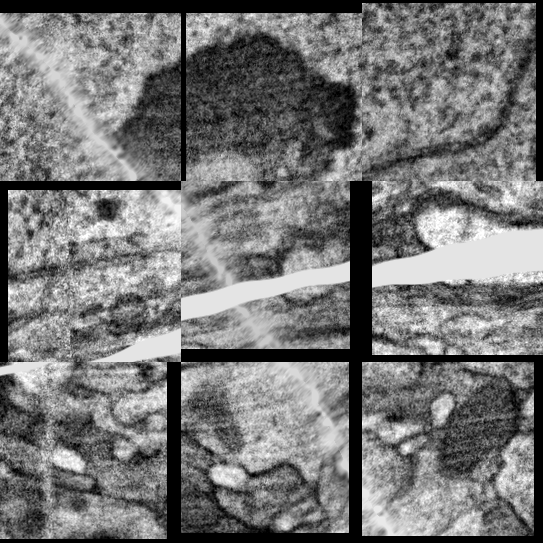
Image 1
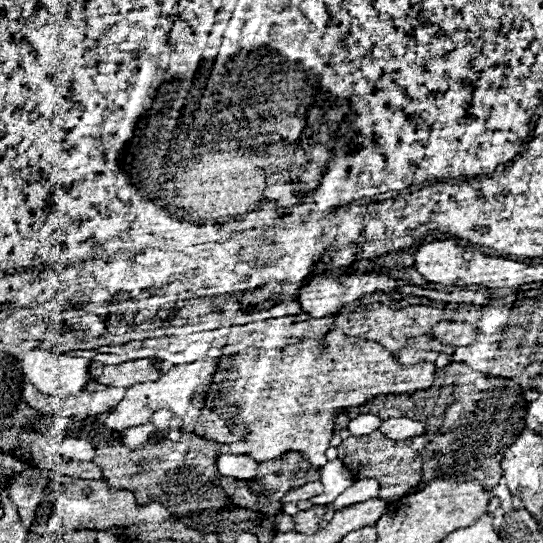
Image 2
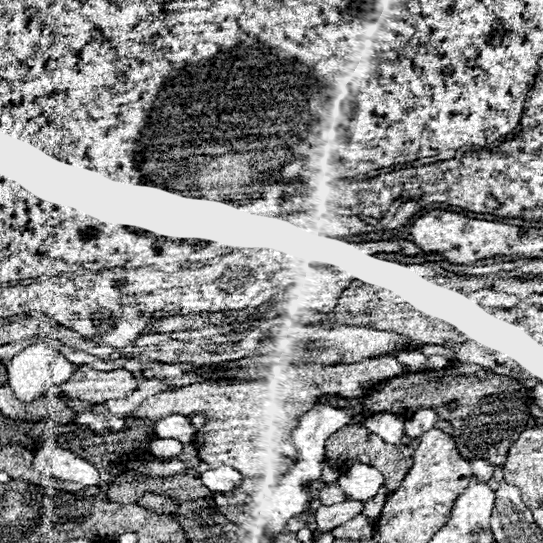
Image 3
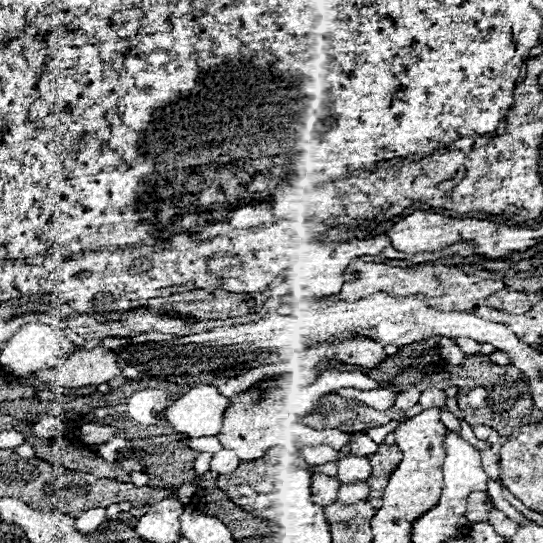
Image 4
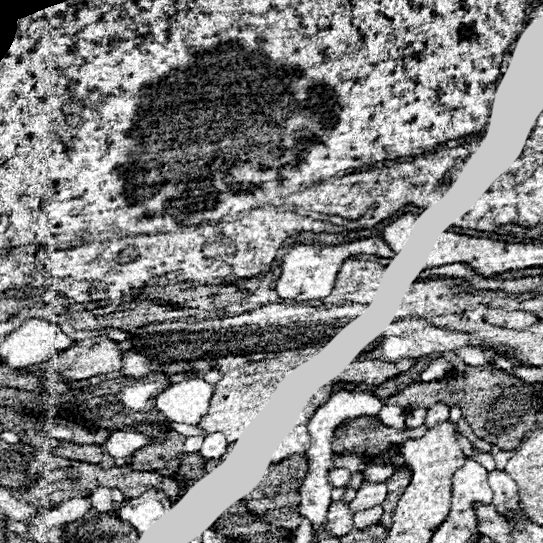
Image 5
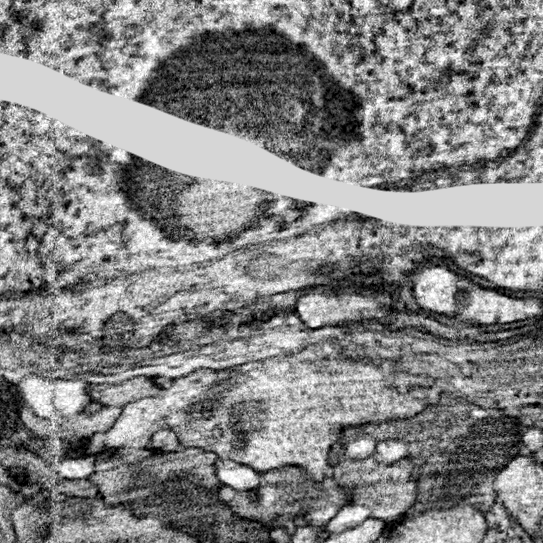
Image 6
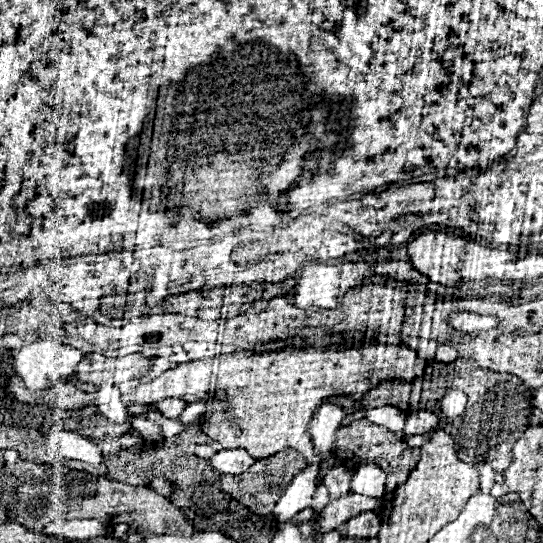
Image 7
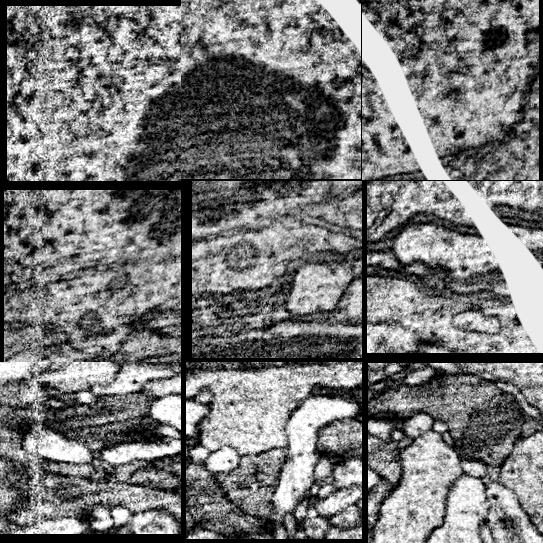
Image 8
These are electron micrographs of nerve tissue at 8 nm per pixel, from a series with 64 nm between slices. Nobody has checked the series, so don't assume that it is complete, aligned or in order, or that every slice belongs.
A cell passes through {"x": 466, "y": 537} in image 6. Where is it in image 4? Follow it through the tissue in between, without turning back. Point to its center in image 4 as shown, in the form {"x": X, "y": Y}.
{"x": 415, "y": 487}

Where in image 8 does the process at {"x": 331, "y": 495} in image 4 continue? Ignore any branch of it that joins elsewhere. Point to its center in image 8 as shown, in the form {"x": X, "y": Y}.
{"x": 315, "y": 526}

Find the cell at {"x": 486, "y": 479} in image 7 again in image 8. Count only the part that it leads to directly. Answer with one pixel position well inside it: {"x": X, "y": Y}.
{"x": 475, "y": 469}

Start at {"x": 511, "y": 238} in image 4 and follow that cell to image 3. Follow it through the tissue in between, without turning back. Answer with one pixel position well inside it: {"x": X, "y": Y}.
{"x": 463, "y": 241}

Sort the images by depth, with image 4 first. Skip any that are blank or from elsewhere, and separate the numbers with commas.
4, 5, 8, 3, 7, 1, 2, 6

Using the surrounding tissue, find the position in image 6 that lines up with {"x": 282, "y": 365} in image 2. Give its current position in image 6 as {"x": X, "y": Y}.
{"x": 280, "y": 375}

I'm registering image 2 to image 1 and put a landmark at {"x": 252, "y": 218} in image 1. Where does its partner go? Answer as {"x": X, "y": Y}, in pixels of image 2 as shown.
{"x": 270, "y": 246}

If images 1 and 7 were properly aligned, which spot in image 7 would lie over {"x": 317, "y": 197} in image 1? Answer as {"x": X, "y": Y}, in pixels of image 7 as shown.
{"x": 335, "y": 229}

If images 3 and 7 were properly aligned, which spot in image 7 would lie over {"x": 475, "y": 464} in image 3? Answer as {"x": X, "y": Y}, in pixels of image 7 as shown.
{"x": 477, "y": 462}

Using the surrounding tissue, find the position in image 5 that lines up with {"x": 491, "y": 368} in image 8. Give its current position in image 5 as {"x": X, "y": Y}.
{"x": 512, "y": 357}

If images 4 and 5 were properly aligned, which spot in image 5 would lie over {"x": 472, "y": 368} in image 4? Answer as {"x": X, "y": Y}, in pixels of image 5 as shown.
{"x": 478, "y": 380}

